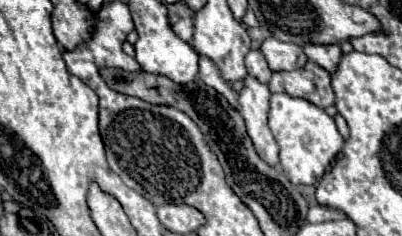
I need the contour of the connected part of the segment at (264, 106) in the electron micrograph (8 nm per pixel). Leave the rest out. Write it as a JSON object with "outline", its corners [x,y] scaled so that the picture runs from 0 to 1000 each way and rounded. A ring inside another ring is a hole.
{"outline":[[[617,322],[597,390],[597,483],[612,517],[617,576],[627,585],[642,653],[652,653],[652,669],[662,669],[672,703],[697,703],[692,610],[667,542],[667,424],[672,424],[667,364]]]}

